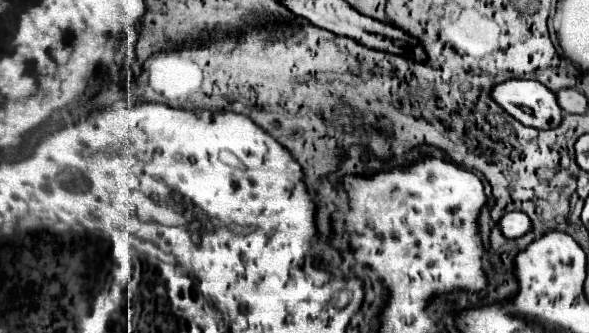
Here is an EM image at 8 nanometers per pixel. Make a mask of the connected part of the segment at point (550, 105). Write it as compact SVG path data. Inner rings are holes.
M510 80L510 82L504 82L504 84L498 84L492 88L492 100L502 108L506 110L512 118L516 118L518 122L522 122L524 126L532 126L532 128L554 128L560 124L560 118L562 118L562 110L560 106L556 104L556 96L554 92L546 90L540 82L534 82L534 80ZM520 106L528 106L534 114L528 116L520 110Z

